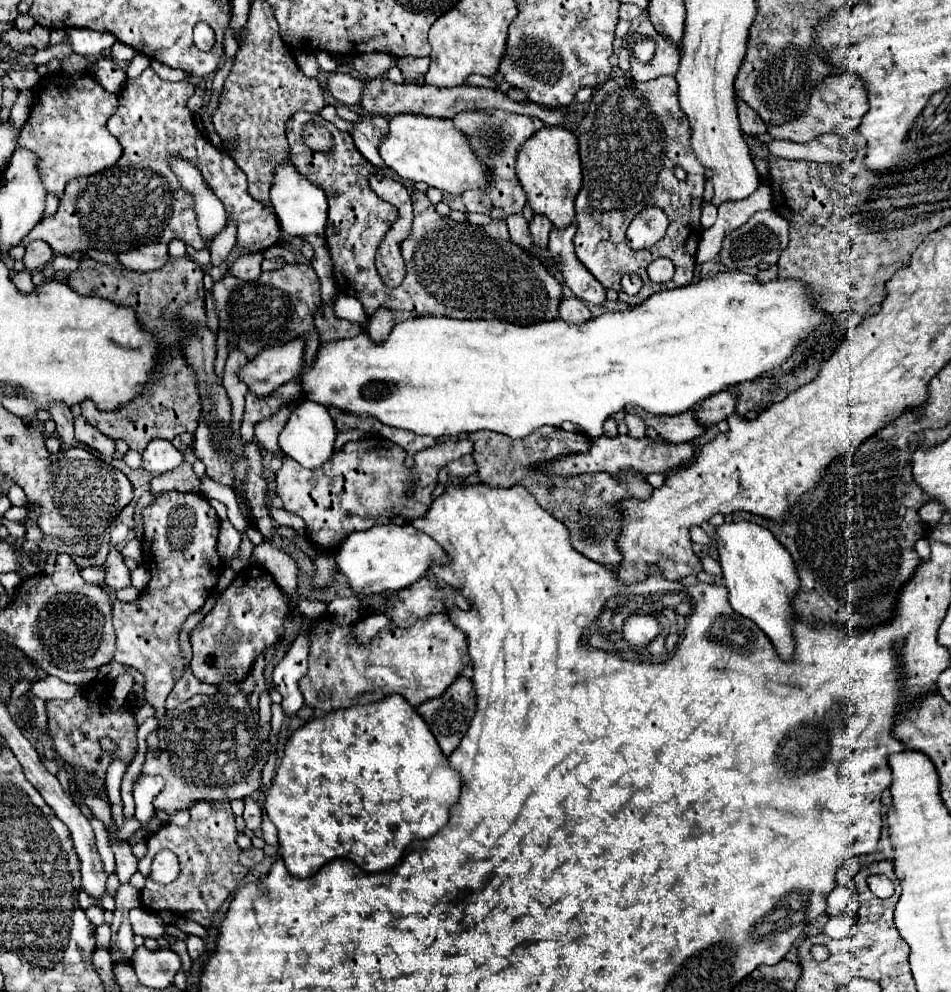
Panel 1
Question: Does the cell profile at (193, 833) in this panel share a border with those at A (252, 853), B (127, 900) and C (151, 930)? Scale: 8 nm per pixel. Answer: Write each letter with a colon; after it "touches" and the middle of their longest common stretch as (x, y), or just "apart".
A: touches (241, 863)
B: touches (140, 898)
C: touches (149, 910)

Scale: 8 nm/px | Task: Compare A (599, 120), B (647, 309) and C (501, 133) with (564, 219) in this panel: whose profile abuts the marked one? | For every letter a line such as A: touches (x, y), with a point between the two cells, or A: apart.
A: touches (581, 172)
B: apart
C: touches (515, 164)

